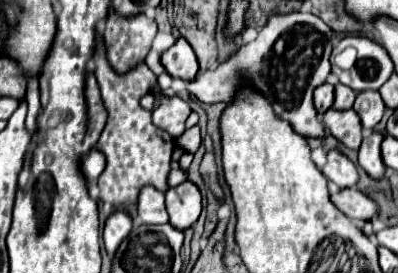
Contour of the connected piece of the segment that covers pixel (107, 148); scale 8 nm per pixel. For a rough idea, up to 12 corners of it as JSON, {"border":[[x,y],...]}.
{"border":[[97,33],[93,61],[107,123],[99,201],[135,205],[169,189],[175,139],[139,103],[157,77],[117,73]]}

